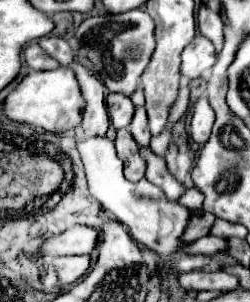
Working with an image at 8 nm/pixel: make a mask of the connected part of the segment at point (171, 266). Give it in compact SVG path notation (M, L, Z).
M104 136L86 138L86 140L78 142L78 152L84 162L90 194L128 228L130 236L136 242L150 248L152 252L156 252L162 258L162 262L160 262L162 272L182 274L182 272L202 270L204 266L210 264L208 254L184 252L184 248L188 244L182 240L182 236L184 236L184 230L190 220L190 210L178 202L166 200L166 194L160 188L156 188L154 184L150 184L146 178L142 178L138 182L126 180L122 174L122 162L118 160L114 144L108 138L104 138Z

